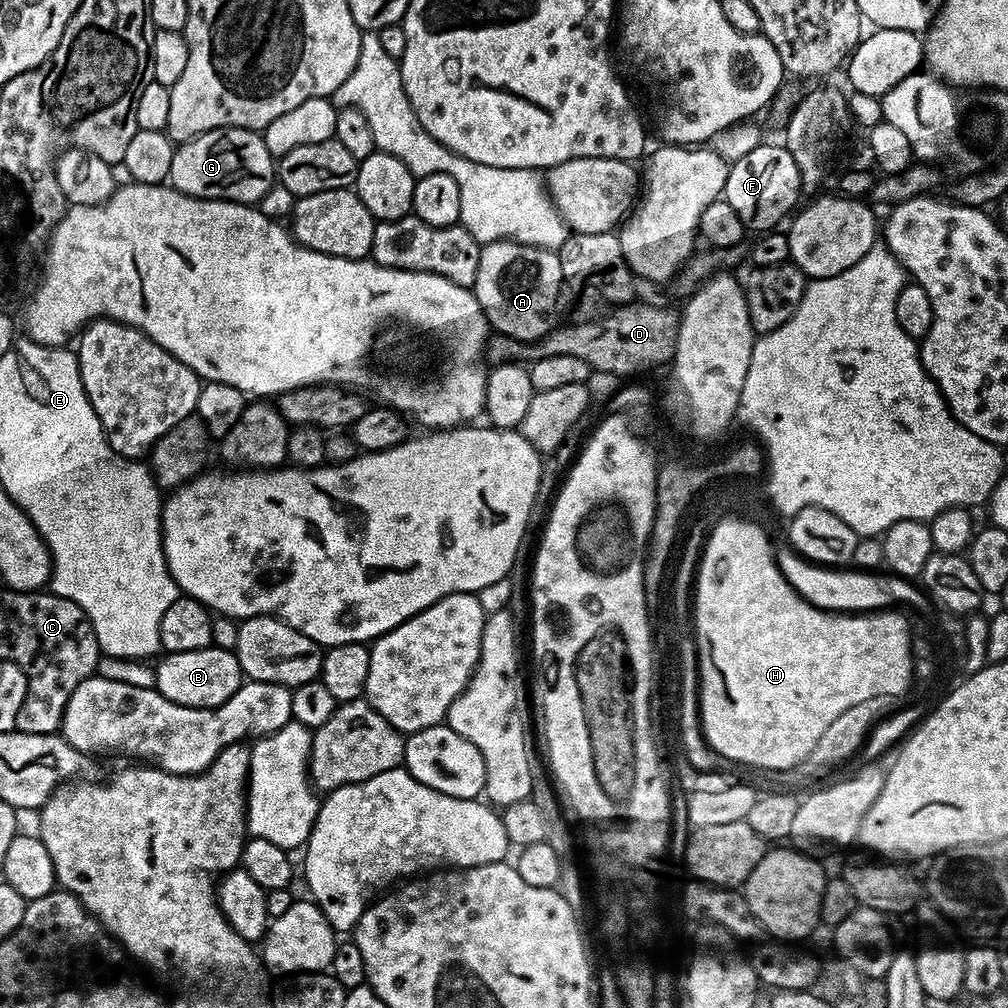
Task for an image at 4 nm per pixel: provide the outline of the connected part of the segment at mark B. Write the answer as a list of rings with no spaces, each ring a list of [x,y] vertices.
[[[213,646],[202,650],[169,652],[160,662],[156,668],[154,686],[163,696],[170,698],[170,702],[178,702],[178,706],[217,708],[222,706],[222,702],[234,698],[246,680],[235,651],[226,648]]]

